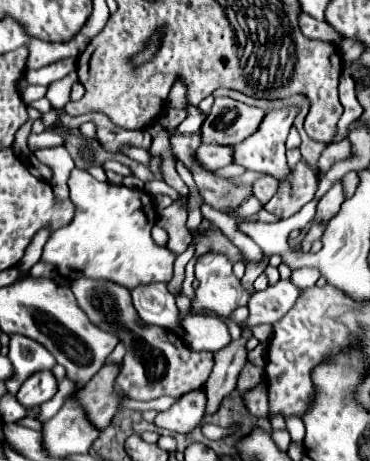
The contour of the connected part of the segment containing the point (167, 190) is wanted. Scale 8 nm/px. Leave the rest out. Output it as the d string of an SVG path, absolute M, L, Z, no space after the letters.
M149 181L149 183L145 183L145 191L147 191L149 195L159 195L159 193L169 195L169 197L173 197L173 201L179 199L179 193L173 191L173 189L171 189L167 183L163 183L163 181Z

